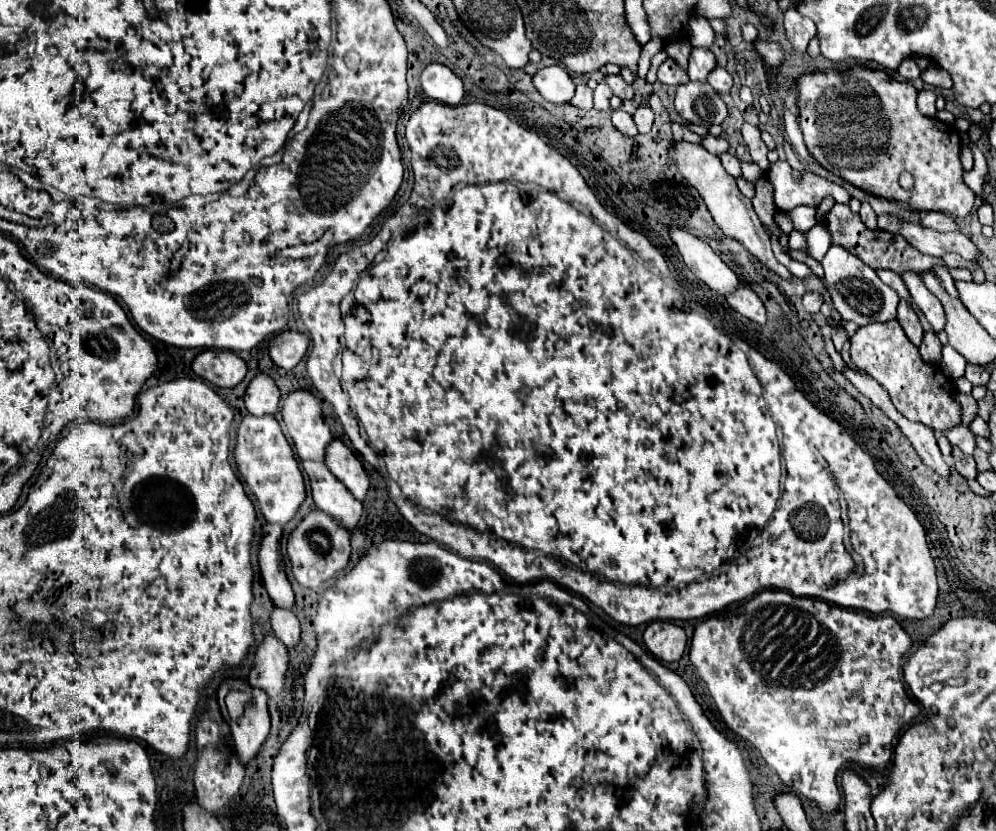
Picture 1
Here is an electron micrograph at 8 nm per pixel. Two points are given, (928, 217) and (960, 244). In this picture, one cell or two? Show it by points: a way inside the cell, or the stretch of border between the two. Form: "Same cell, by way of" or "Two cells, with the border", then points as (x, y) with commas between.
Two cells, with the border (921, 223), (923, 226), (925, 226), (925, 228), (932, 228), (933, 230), (939, 232), (956, 232), (962, 230)

